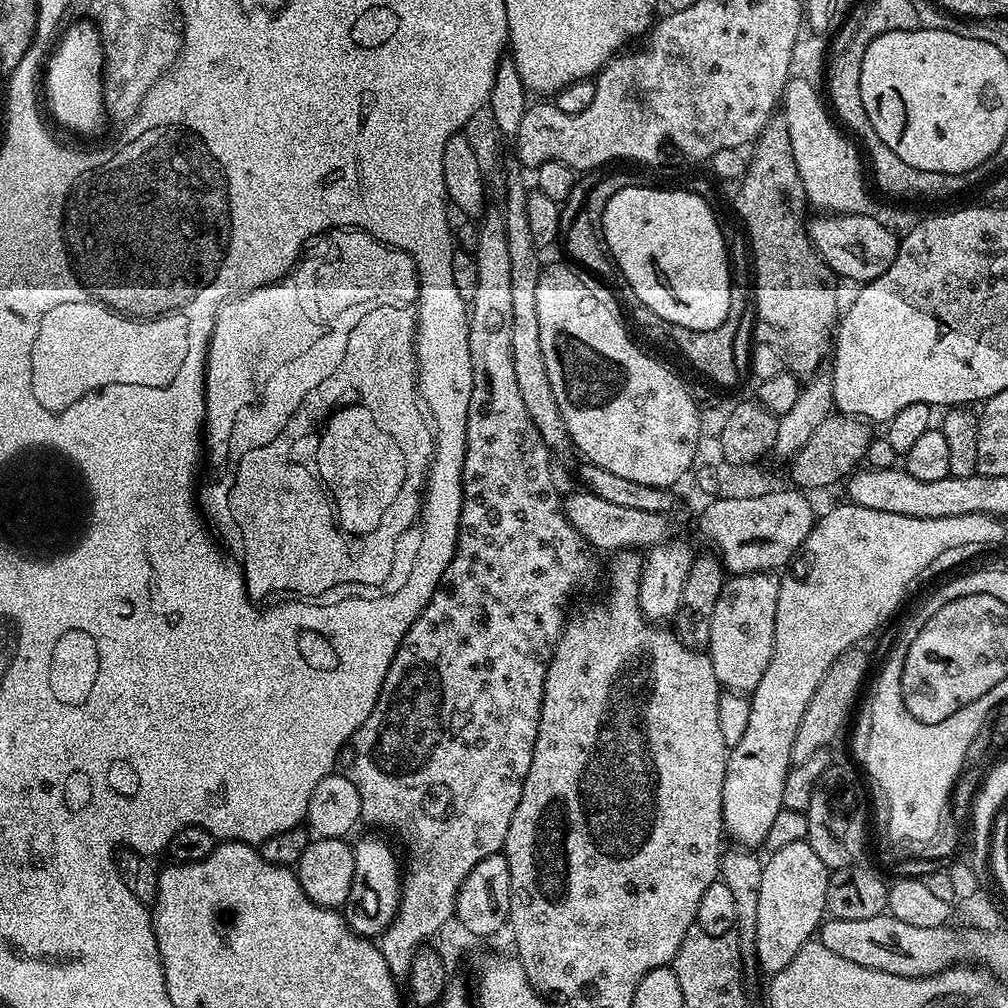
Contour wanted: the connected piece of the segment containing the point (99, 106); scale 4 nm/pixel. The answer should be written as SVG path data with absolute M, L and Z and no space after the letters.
M74 27L60 48L60 56L56 56L56 64L52 64L49 80L52 80L52 92L45 95L50 107L51 117L62 125L78 132L94 129L104 118L102 71L104 60L97 47L96 35L91 28Z

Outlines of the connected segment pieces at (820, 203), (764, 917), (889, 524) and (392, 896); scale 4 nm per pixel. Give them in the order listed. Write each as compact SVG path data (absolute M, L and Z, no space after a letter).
M789 77L782 101L783 111L786 110L784 121L790 134L791 152L794 154L795 165L798 166L799 176L802 178L805 199L811 207L814 205L818 208L817 211L826 214L867 215L871 211L870 194L864 182L857 145L848 140L850 138L833 120L823 95L821 93L819 95L817 91L819 91L817 85L808 80Z
M807 841L793 842L771 853L765 861L761 893L758 894L758 925L755 934L756 962L768 976L782 971L793 961L801 946L809 943L823 923L829 869Z
M851 502L821 515L813 524L800 551L792 557L780 581L778 614L774 630L774 654L762 682L750 694L750 726L738 746L728 753L726 778L722 790L724 831L737 845L755 849L763 845L774 818L784 808L782 786L786 786L788 769L793 767L791 747L794 746L798 724L822 674L847 648L857 647L871 632L876 632L900 608L915 584L939 574L943 568L952 568L963 560L979 554L983 548L992 548L1004 540L1003 519L986 514L966 514L954 518L914 518L870 510Z
M364 836L360 841L355 841L352 849L354 882L350 886L348 903L342 909L342 915L347 920L348 927L357 936L369 938L379 938L396 919L396 912L400 909L402 887L402 864L398 856L396 860L395 854L392 853L393 845L387 839L376 836Z

